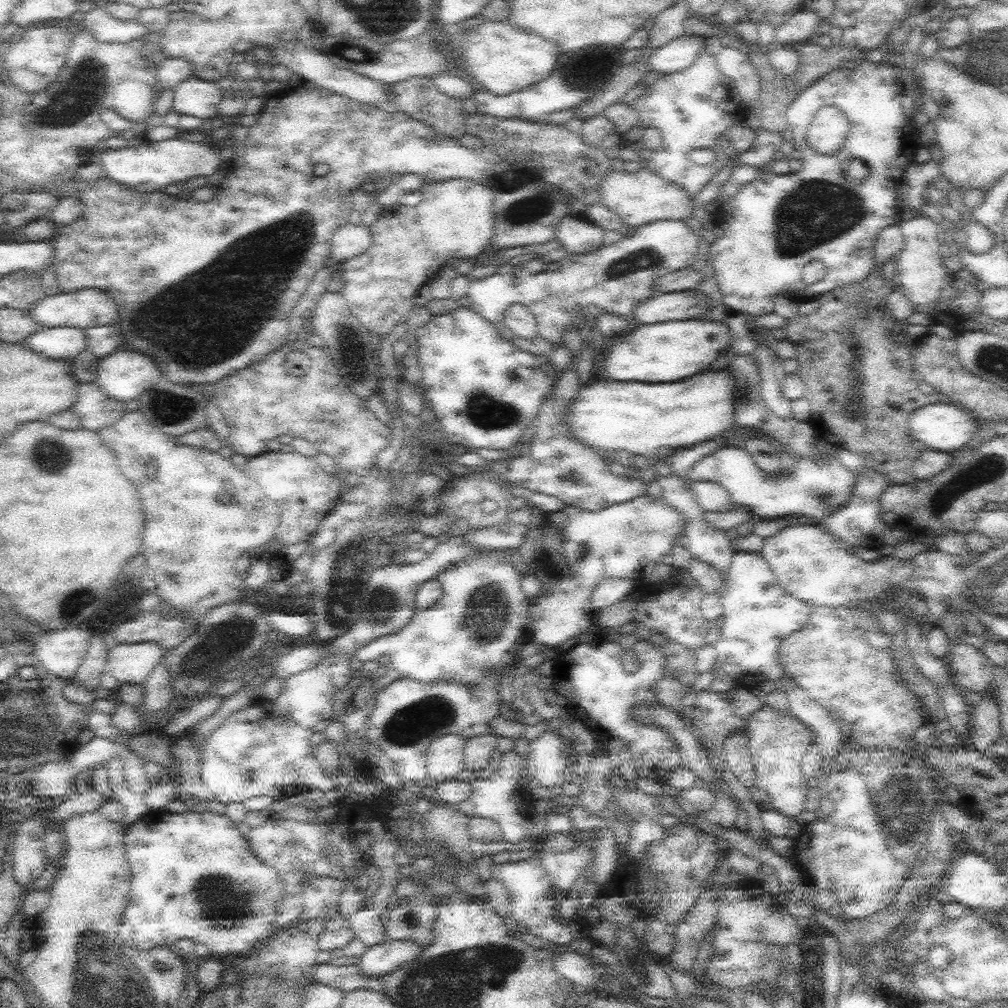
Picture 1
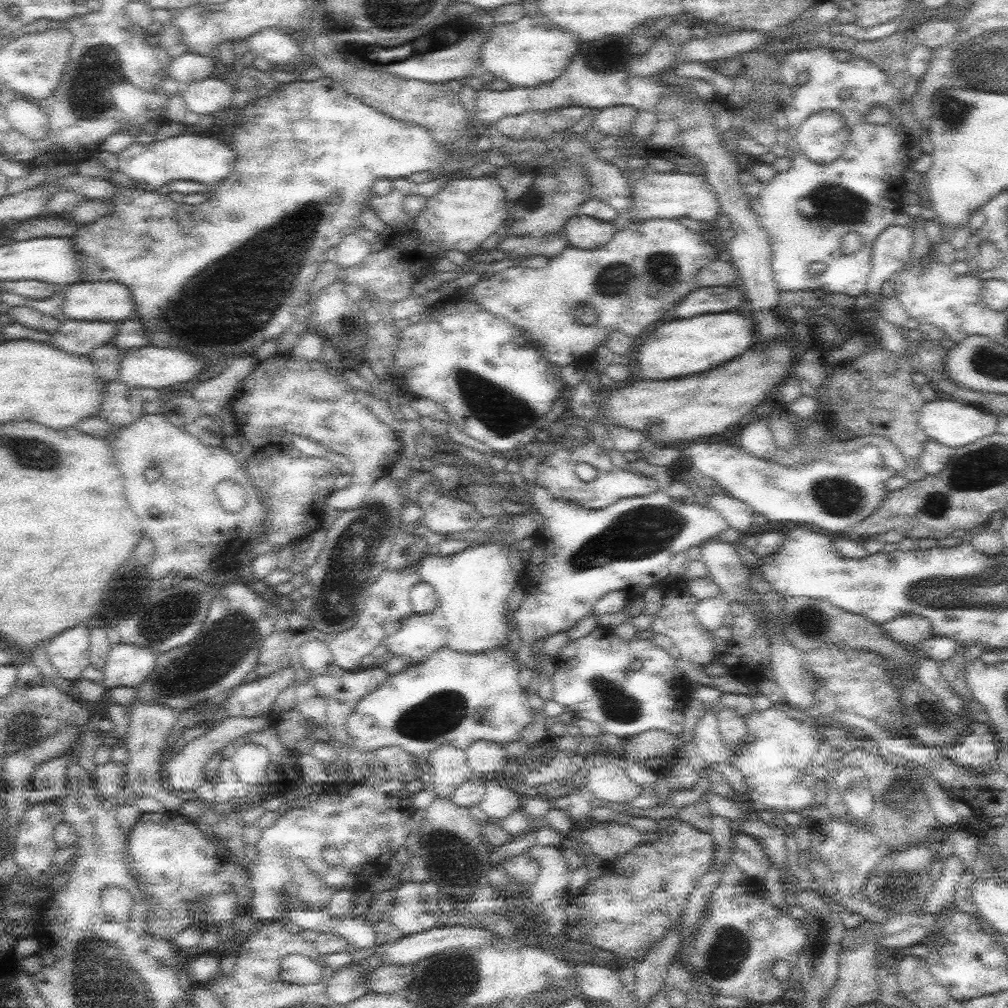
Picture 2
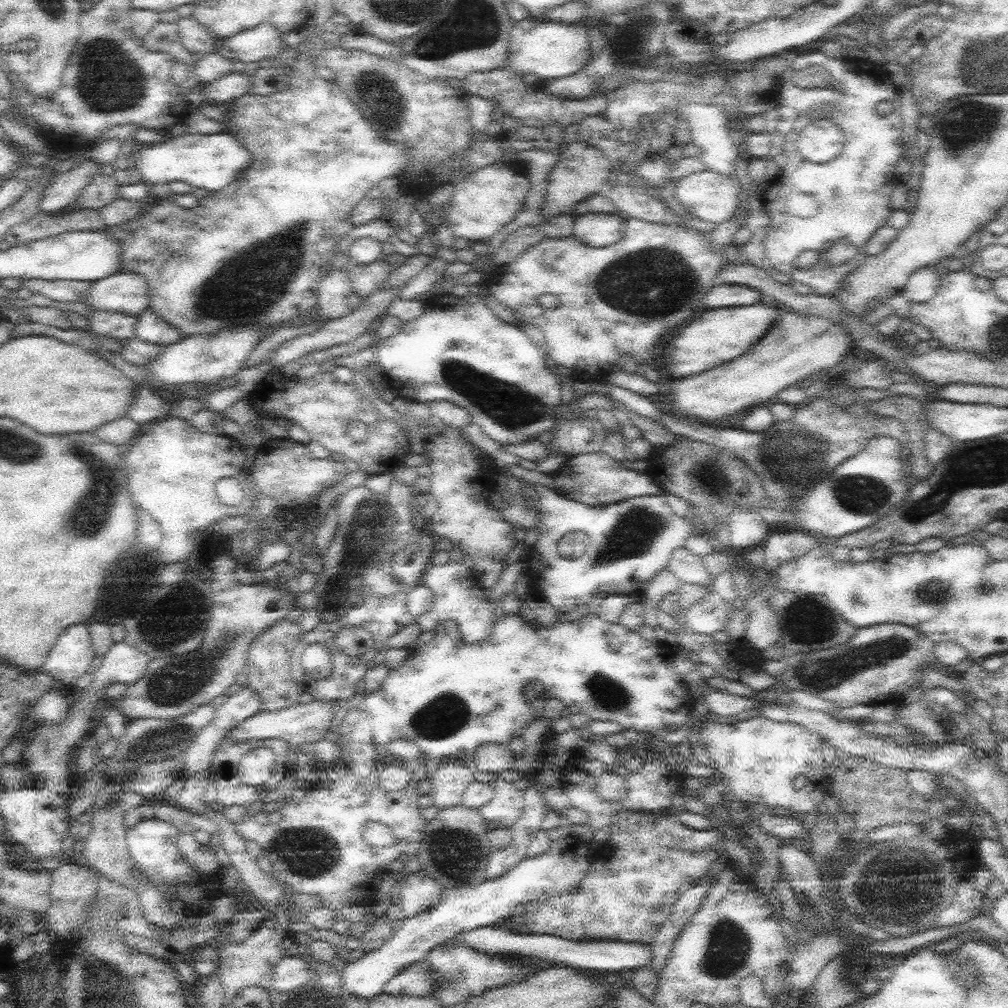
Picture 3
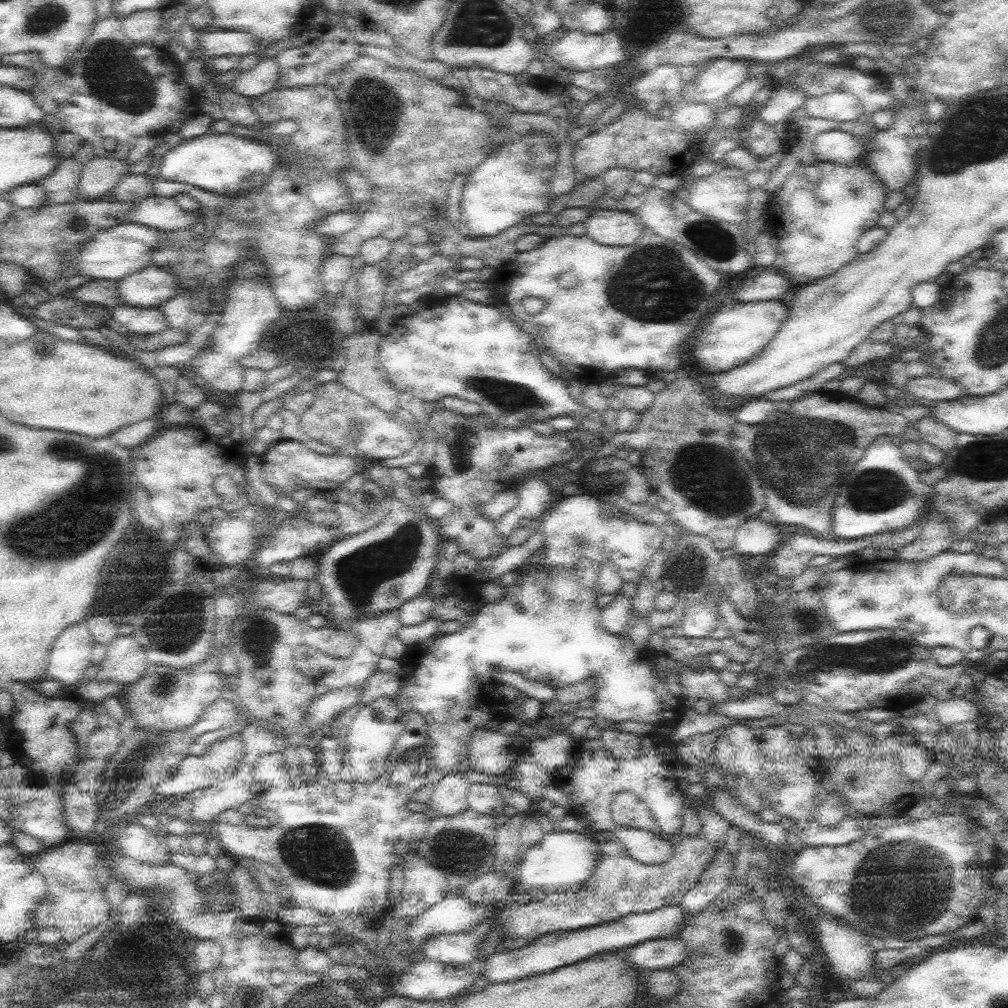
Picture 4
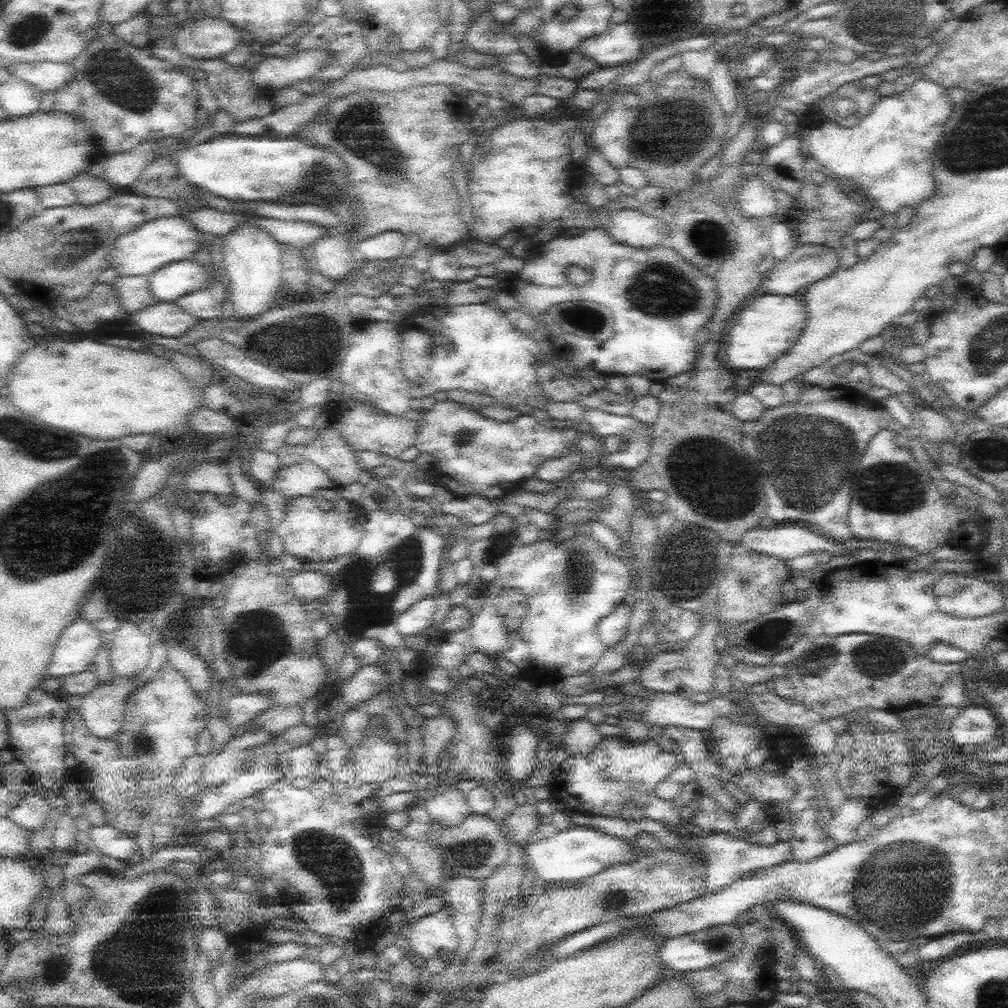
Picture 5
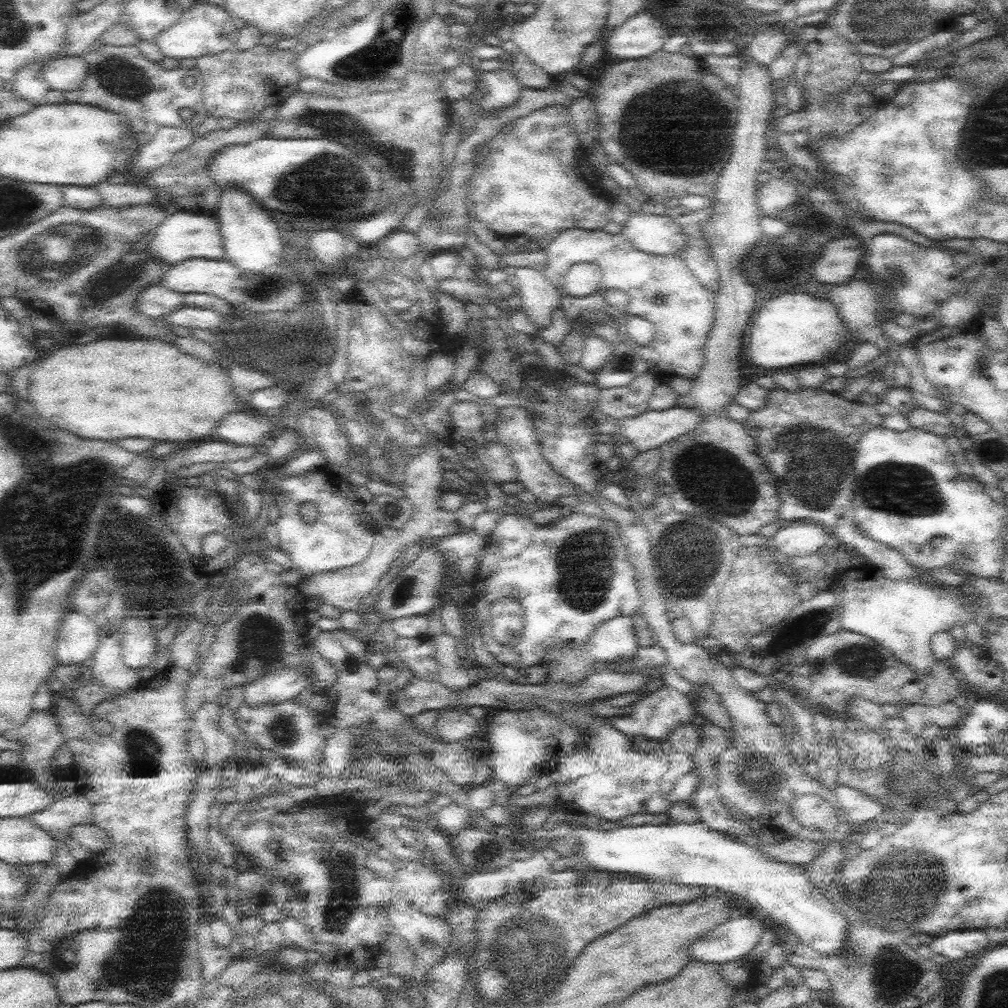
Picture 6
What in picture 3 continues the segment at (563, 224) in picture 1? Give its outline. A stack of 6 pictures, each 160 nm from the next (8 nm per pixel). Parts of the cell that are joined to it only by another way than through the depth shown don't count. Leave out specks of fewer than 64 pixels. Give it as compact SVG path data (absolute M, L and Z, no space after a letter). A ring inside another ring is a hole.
M591 212L576 216L574 237L582 244L604 248L618 242L627 227L627 218L618 212L612 214Z

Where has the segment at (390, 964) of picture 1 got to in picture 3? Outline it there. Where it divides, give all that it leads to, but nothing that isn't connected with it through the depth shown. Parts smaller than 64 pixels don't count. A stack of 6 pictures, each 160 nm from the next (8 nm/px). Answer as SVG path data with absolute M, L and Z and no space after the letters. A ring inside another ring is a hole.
M496 925L456 935L454 940L454 944L460 942L460 944L470 946L482 954L490 954L497 957L505 955L538 957L548 962L561 963L574 969L621 973L626 970L636 971L642 966L648 966L652 960L652 946L649 944L606 940L576 941L560 936L551 936L550 934L514 934L514 932L506 930L504 926L496 928Z

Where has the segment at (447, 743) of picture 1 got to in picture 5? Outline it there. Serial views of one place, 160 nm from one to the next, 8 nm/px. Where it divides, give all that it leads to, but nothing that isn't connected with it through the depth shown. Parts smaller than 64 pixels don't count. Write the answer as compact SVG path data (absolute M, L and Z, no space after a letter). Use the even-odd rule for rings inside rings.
M458 789L444 791L430 797L425 804L429 815L443 828L458 826L473 814L467 801L467 794Z

